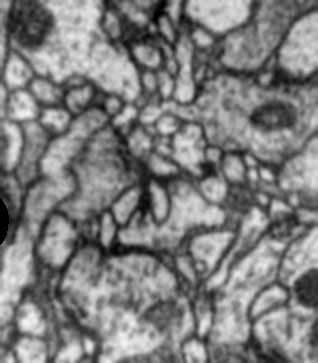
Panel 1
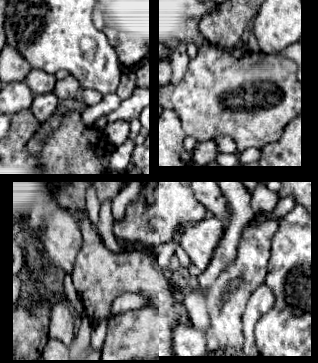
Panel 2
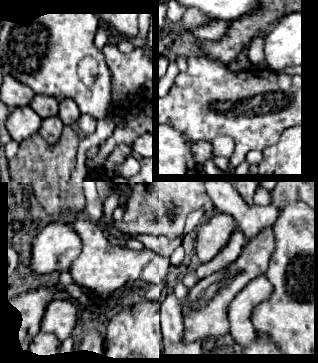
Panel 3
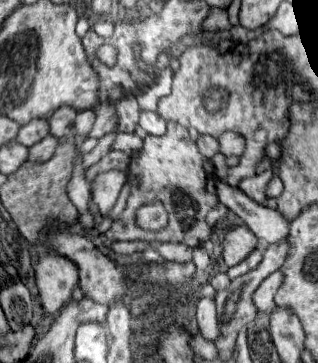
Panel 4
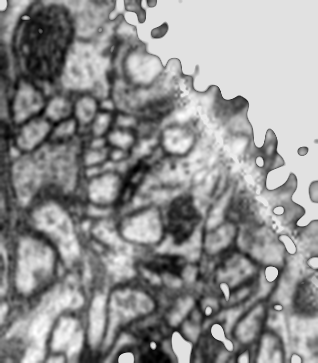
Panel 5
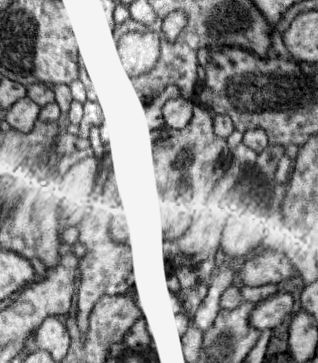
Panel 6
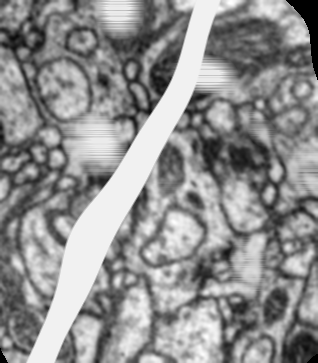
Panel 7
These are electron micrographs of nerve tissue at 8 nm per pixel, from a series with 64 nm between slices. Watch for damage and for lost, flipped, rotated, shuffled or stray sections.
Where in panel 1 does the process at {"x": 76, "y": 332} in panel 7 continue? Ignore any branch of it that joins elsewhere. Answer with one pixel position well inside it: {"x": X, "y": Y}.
{"x": 56, "y": 246}

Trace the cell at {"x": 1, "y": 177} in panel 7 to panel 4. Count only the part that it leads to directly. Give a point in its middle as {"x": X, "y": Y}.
{"x": 9, "y": 160}

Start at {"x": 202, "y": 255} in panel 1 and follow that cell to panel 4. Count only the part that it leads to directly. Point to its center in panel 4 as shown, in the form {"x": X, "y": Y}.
{"x": 240, "y": 243}

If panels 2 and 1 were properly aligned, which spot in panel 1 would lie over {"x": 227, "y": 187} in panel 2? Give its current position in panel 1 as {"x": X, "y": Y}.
{"x": 244, "y": 196}

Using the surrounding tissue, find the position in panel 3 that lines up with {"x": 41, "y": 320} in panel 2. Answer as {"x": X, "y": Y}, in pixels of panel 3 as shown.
{"x": 27, "y": 316}

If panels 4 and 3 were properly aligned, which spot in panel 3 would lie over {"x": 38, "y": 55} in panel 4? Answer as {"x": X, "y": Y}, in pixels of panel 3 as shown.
{"x": 48, "y": 45}

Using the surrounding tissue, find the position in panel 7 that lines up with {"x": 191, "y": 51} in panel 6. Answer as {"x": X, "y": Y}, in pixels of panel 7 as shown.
{"x": 115, "y": 69}

